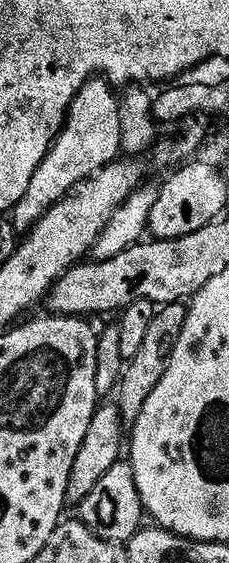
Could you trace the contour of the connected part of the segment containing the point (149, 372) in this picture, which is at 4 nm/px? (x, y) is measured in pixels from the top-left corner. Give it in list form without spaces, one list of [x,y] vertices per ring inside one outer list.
[[[180,302],[162,305],[154,313],[151,324],[147,328],[147,337],[143,339],[138,354],[128,359],[115,391],[115,405],[122,423],[132,424],[139,420],[139,412],[143,412],[143,404],[150,398],[151,392],[155,392],[159,380],[163,380],[163,372],[167,372],[167,364],[173,355],[177,337],[181,335],[185,327],[186,313],[186,307]]]

